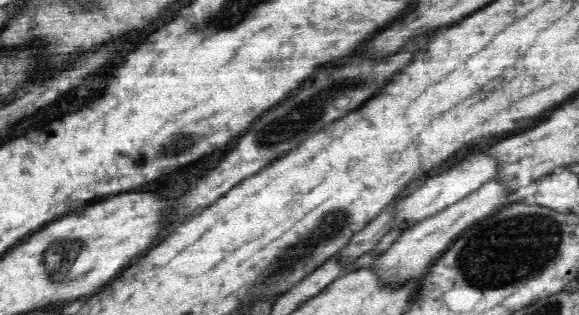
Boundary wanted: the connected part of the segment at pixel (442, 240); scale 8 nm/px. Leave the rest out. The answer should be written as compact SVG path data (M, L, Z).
M493 178L484 183L480 189L466 195L464 199L460 199L436 215L427 217L405 229L370 268L376 270L380 282L386 286L397 286L412 278L424 277L434 262L448 251L460 237L460 233L464 233L476 221L488 217L490 213L495 213L500 207L504 208L506 205L512 204L508 203L508 195L511 193L505 183Z

